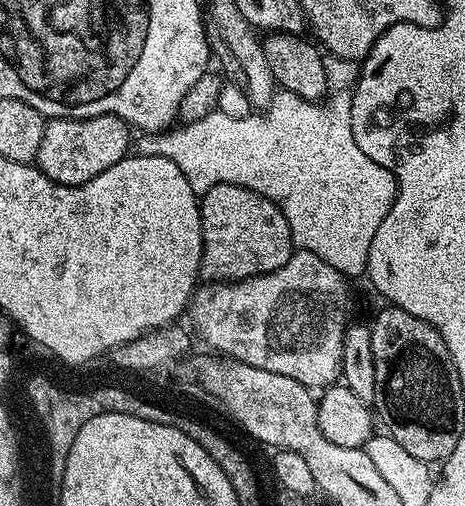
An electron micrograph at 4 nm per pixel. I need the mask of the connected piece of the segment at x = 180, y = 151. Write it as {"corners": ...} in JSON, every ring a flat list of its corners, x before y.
{"corners":[[331,53,323,57,322,63,328,91,324,104,305,102,303,98,279,89,268,109,261,116,254,116,258,118,225,114,225,109,219,108,204,116,204,120,185,123,178,128,182,130,170,128,165,132,143,133,139,142,137,139,136,150,139,154,155,154,172,160,199,196,216,184,236,184,276,203,284,220,288,220,295,247,351,278,367,271,372,239,392,208,398,183,390,171,380,168,360,152,352,136,352,96,358,83,359,63]]}

